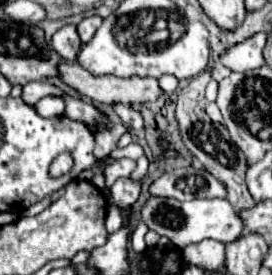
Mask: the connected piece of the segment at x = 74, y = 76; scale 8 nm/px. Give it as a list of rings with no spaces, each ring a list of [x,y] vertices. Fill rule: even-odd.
[[[59,63],[59,77],[65,85],[73,87],[81,95],[89,97],[95,103],[145,103],[161,95],[157,79],[151,77],[115,77],[103,75],[93,77],[79,63]]]

